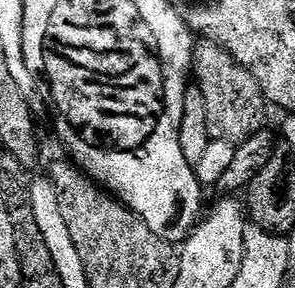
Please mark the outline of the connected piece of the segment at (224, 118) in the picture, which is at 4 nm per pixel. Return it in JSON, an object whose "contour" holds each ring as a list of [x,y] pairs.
{"contour":[[[201,43],[193,50],[192,76],[203,91],[203,103],[207,107],[207,131],[214,141],[245,141],[257,133],[265,122],[267,102],[259,83],[225,49],[212,43]]]}

